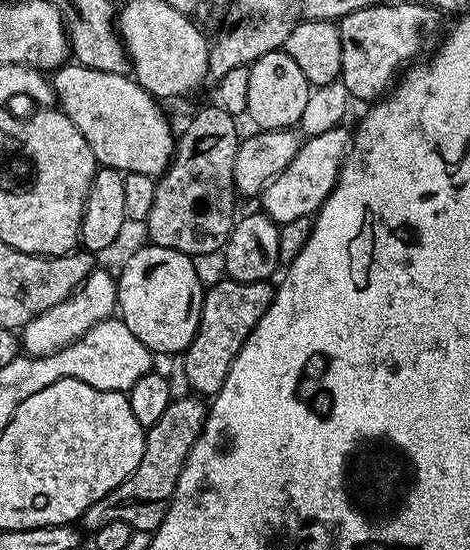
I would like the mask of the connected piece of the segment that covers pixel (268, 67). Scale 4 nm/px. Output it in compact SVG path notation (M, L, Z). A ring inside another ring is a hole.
M285 49L272 50L267 56L259 56L249 67L247 87L247 108L245 114L254 122L257 130L288 130L296 127L303 116L310 92L307 76L295 65L295 60L287 56Z

